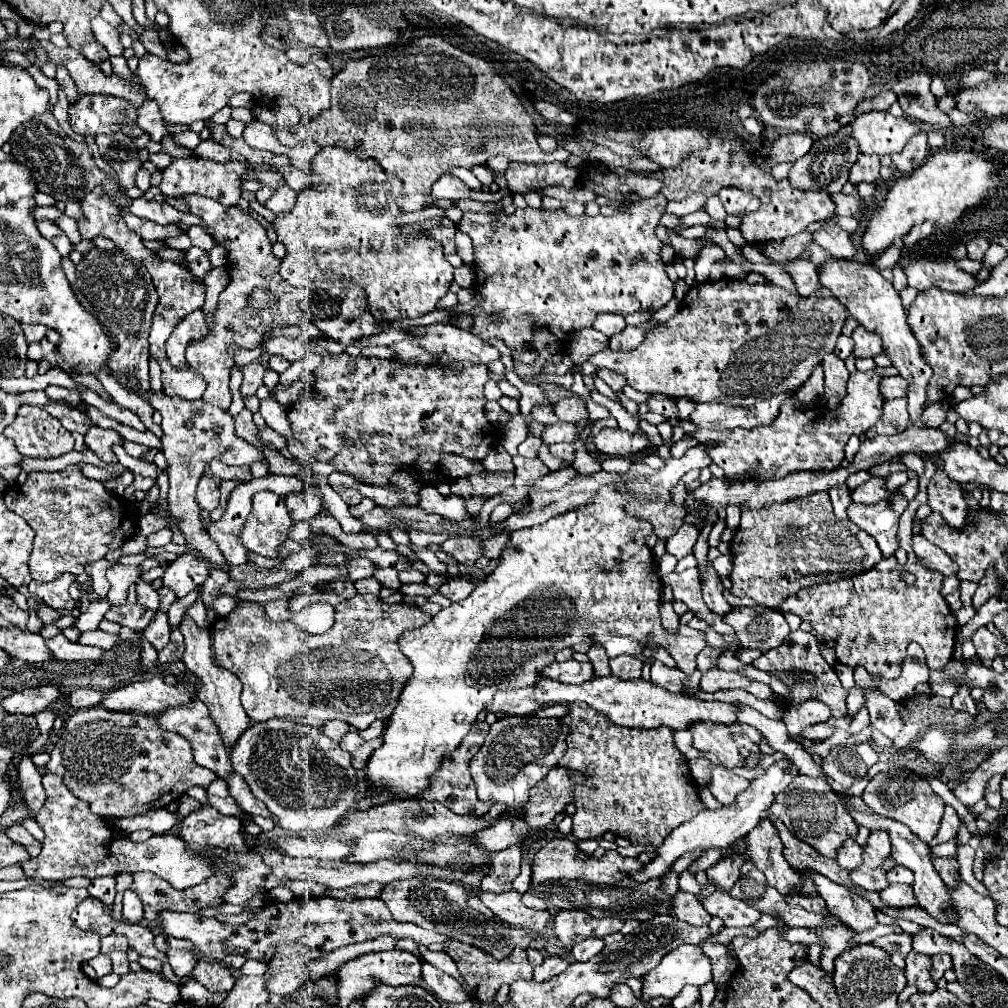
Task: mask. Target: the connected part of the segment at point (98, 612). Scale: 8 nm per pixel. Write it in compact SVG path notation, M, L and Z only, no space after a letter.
M97 599L97 601L89 603L89 607L85 609L85 613L81 613L81 615L75 619L73 627L77 627L81 633L83 633L83 631L95 631L107 611L109 611L107 599Z

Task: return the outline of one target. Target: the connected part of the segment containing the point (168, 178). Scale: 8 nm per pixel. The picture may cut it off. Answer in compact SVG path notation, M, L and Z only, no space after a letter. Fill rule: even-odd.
M193 155L187 159L173 159L173 163L167 169L163 169L163 181L159 189L163 191L163 195L169 195L169 197L185 197L185 195L197 193L197 195L211 197L225 207L231 207L231 205L237 205L241 197L241 179L239 179L241 173L243 173L241 163L217 163L211 159L205 161Z

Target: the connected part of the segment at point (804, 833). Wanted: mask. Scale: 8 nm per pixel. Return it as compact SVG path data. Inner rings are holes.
M797 775L791 785L783 793L779 793L779 797L775 797L771 813L781 819L797 839L813 845L825 857L837 857L843 843L857 835L857 823L823 779Z

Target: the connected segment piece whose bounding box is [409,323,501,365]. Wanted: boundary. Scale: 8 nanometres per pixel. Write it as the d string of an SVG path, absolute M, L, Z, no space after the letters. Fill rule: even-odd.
M435 323L427 327L411 327L419 339L417 343L427 351L435 353L439 361L473 361L489 365L495 359L501 359L501 353L485 343L471 331L463 331L459 327L451 327L445 323Z

